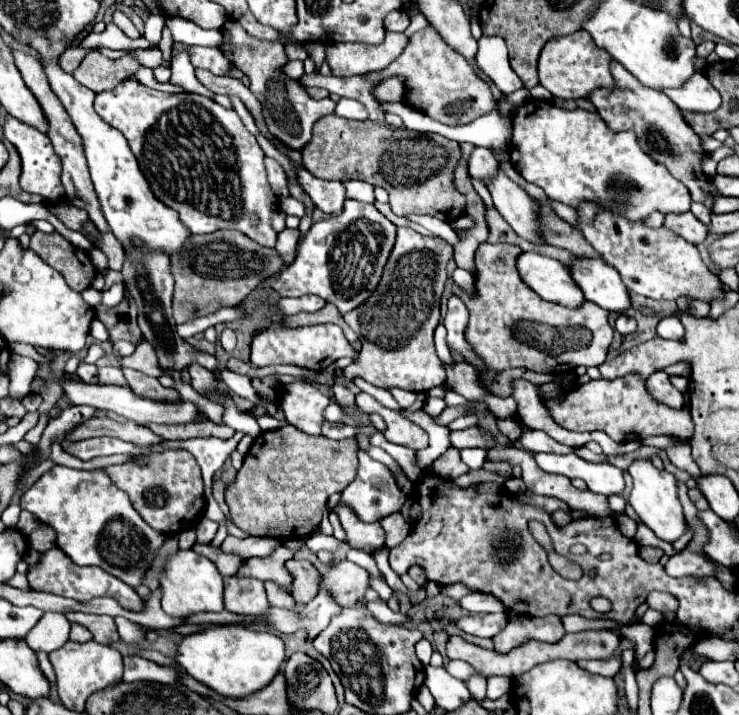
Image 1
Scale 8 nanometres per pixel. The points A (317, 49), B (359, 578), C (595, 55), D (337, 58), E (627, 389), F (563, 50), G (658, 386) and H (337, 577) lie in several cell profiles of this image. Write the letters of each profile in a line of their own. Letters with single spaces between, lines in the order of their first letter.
A
B H
C F
D
E
G

